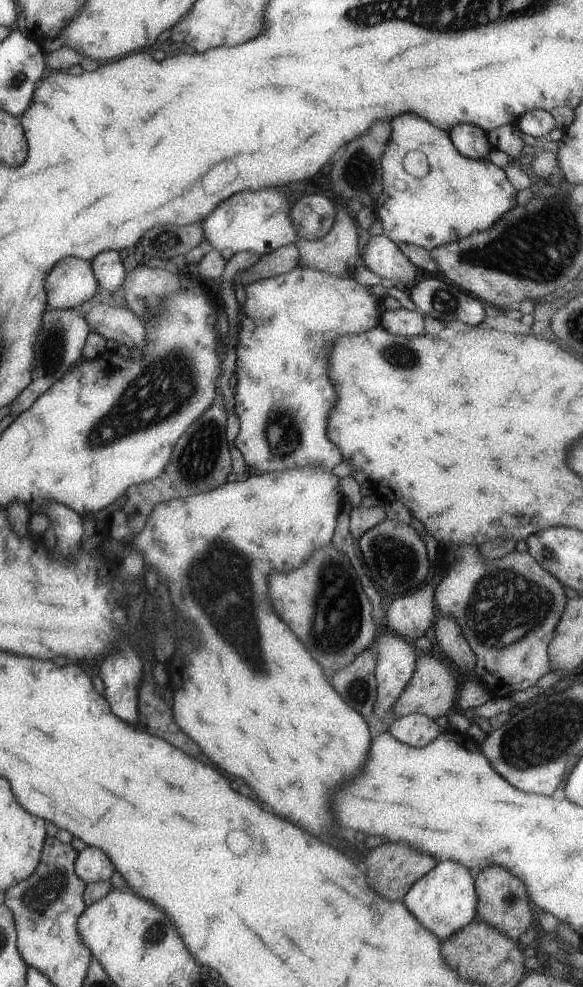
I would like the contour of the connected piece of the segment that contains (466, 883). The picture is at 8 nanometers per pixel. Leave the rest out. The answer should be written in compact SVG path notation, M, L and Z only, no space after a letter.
M453 860L437 861L431 870L409 888L402 902L413 917L419 920L421 926L425 926L436 938L444 942L475 919L475 880L471 878L469 868L465 868L463 864Z

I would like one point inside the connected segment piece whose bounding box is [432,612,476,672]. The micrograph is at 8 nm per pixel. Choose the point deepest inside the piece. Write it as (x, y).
(448, 638)

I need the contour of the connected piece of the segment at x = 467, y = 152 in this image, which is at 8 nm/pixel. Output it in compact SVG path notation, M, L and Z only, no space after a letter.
M469 124L456 125L447 134L452 146L464 158L484 160L492 150L486 133L477 126Z

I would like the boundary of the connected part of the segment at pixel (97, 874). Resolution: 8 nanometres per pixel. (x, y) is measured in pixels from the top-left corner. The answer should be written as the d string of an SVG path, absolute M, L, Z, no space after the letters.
M85 846L77 854L74 872L85 884L108 881L111 877L111 872L113 872L113 866L111 866L109 858L103 852L99 852L97 848Z

